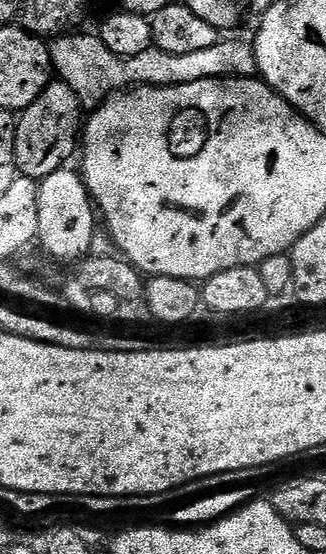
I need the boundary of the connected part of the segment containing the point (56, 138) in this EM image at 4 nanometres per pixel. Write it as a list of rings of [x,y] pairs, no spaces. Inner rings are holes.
[[[54,79],[45,87],[43,94],[39,94],[37,101],[20,113],[17,122],[17,166],[20,175],[40,182],[70,163],[73,151],[76,148],[78,151],[79,137],[83,132],[81,108],[83,101],[75,94],[75,90],[71,90],[71,86],[67,86],[62,80]]]

